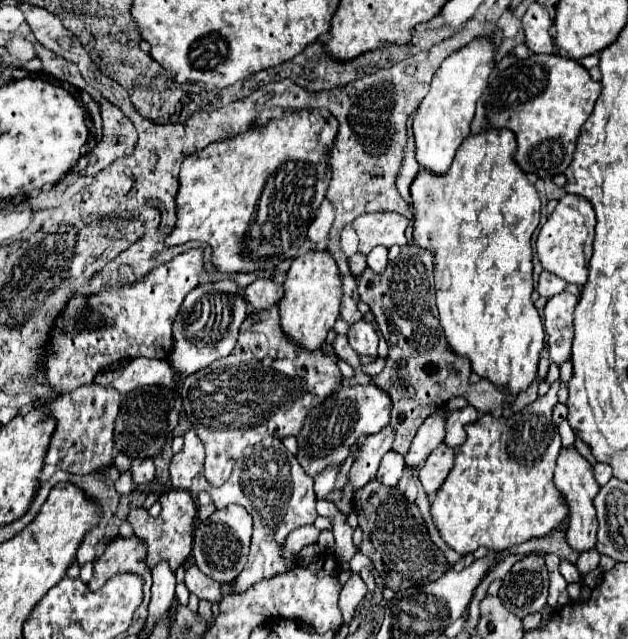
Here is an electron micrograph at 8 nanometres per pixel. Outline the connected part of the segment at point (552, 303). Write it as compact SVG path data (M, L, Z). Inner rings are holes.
M563 291L551 297L545 305L545 331L549 345L549 361L561 367L571 359L571 343L573 343L573 311L577 305L577 297Z

